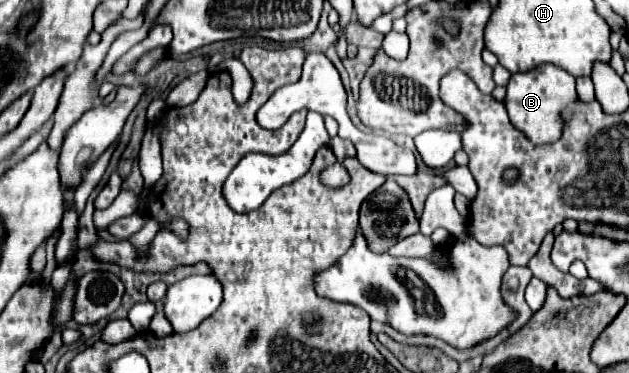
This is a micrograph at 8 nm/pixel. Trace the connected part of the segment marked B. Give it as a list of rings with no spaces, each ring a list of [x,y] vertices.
[[[543,63],[523,75],[511,75],[507,83],[505,107],[513,127],[523,131],[527,139],[531,139],[533,143],[555,143],[555,139],[563,135],[563,115],[571,111],[571,103],[575,103],[575,99],[575,77],[555,65]]]

